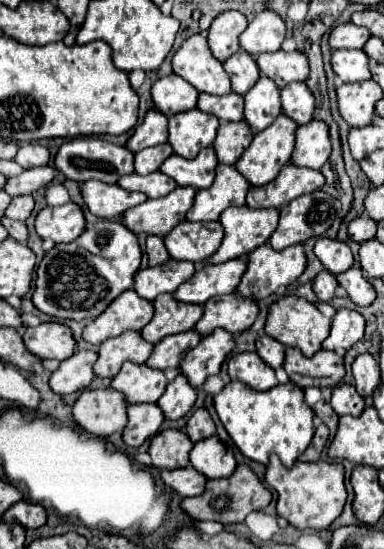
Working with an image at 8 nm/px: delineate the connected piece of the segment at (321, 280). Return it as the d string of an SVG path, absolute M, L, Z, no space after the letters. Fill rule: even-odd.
M320 271L312 281L312 291L320 301L330 301L334 297L334 289L338 287L336 277L330 271Z

